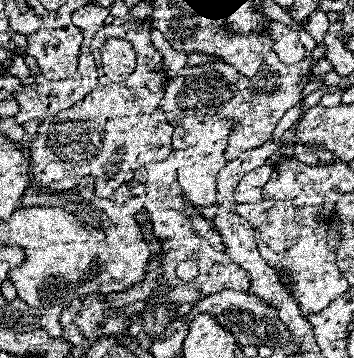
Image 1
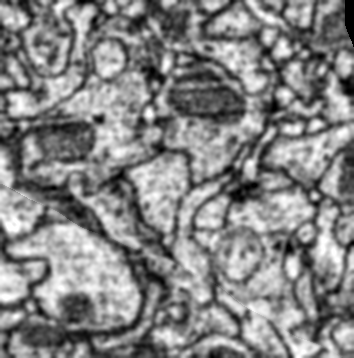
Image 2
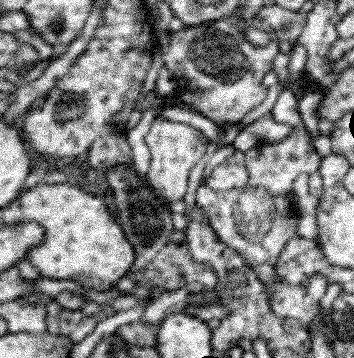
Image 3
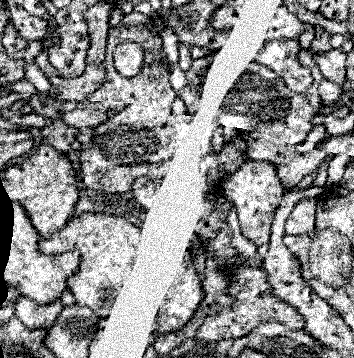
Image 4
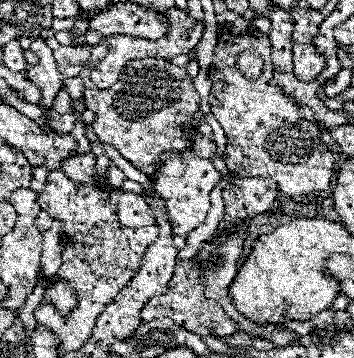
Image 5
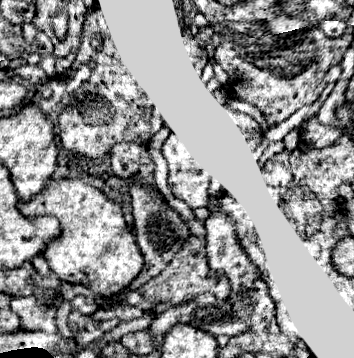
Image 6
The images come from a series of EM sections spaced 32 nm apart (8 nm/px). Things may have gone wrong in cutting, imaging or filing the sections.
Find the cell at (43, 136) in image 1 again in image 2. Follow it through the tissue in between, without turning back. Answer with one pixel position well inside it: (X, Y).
(99, 131)

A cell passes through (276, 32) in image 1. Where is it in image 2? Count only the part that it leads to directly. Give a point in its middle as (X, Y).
(269, 35)

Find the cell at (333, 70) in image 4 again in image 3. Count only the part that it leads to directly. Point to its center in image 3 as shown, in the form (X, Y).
(288, 25)

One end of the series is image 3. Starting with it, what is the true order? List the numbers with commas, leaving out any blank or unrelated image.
3, 6, 5, 4, 2, 1

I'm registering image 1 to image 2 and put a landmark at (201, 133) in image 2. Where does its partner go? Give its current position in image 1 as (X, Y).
(239, 105)

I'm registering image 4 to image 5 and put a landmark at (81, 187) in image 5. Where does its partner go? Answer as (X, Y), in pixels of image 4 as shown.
(353, 194)

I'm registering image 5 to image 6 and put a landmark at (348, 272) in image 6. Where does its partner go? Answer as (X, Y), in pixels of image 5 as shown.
(63, 314)

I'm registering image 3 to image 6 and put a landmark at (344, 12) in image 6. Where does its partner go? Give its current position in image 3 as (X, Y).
(299, 21)

